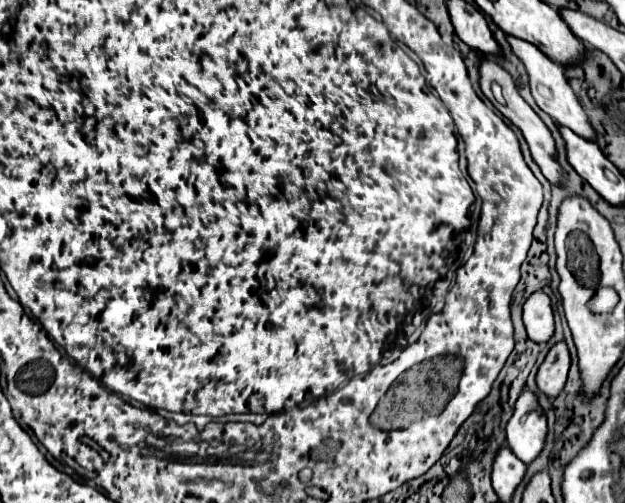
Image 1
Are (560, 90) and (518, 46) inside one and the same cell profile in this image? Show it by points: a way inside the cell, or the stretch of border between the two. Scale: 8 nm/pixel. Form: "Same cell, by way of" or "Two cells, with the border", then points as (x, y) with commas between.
Same cell, by way of (543, 66)

